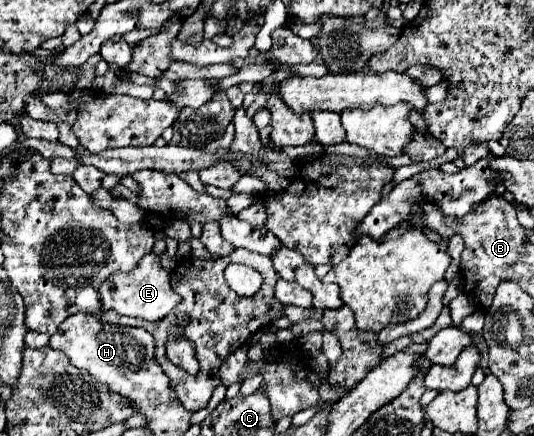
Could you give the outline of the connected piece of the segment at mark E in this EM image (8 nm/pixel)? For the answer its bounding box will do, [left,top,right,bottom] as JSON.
[100,252,178,320]

